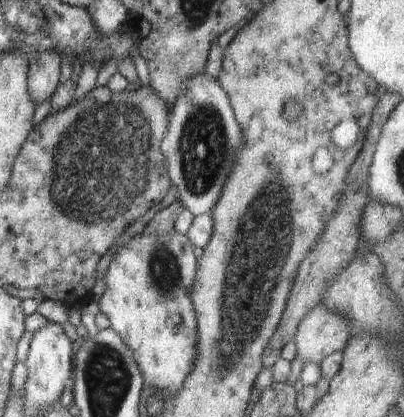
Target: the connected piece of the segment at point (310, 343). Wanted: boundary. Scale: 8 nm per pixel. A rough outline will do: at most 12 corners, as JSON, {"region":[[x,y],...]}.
{"region":[[317,305],[293,341],[303,363],[344,350],[351,337],[345,317]]}

